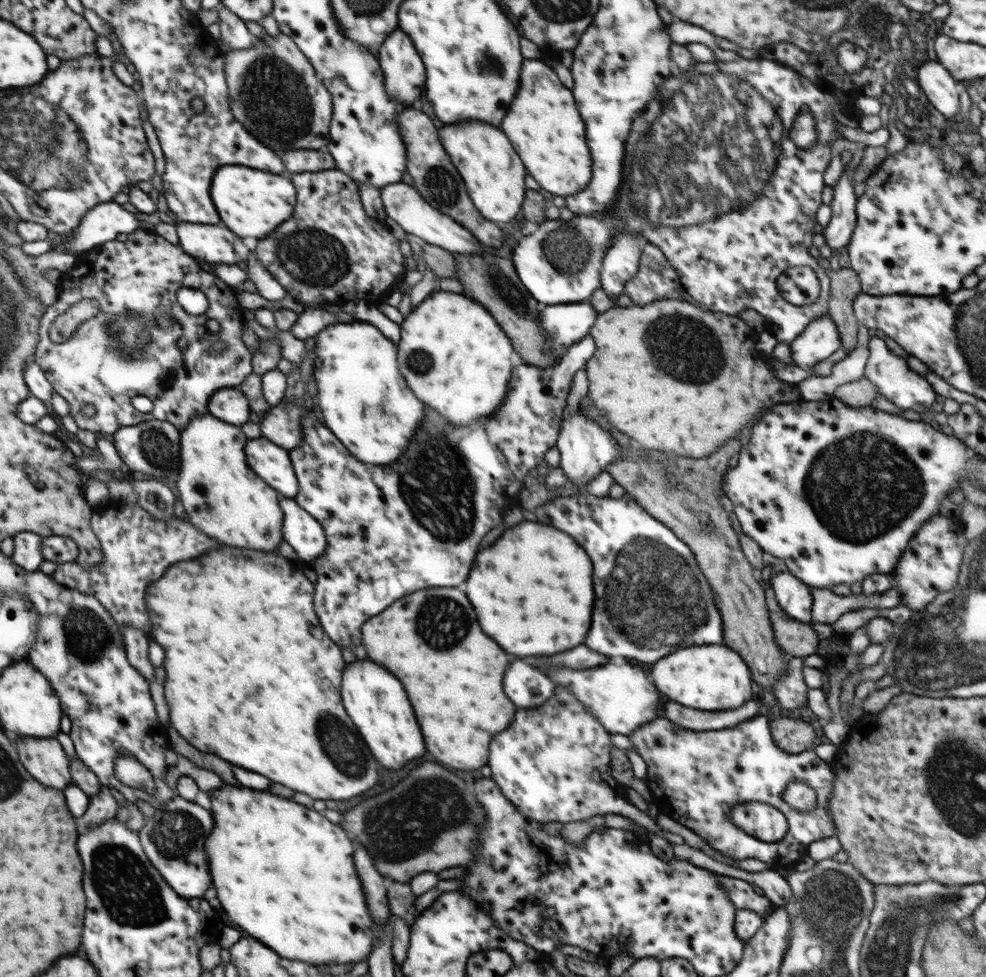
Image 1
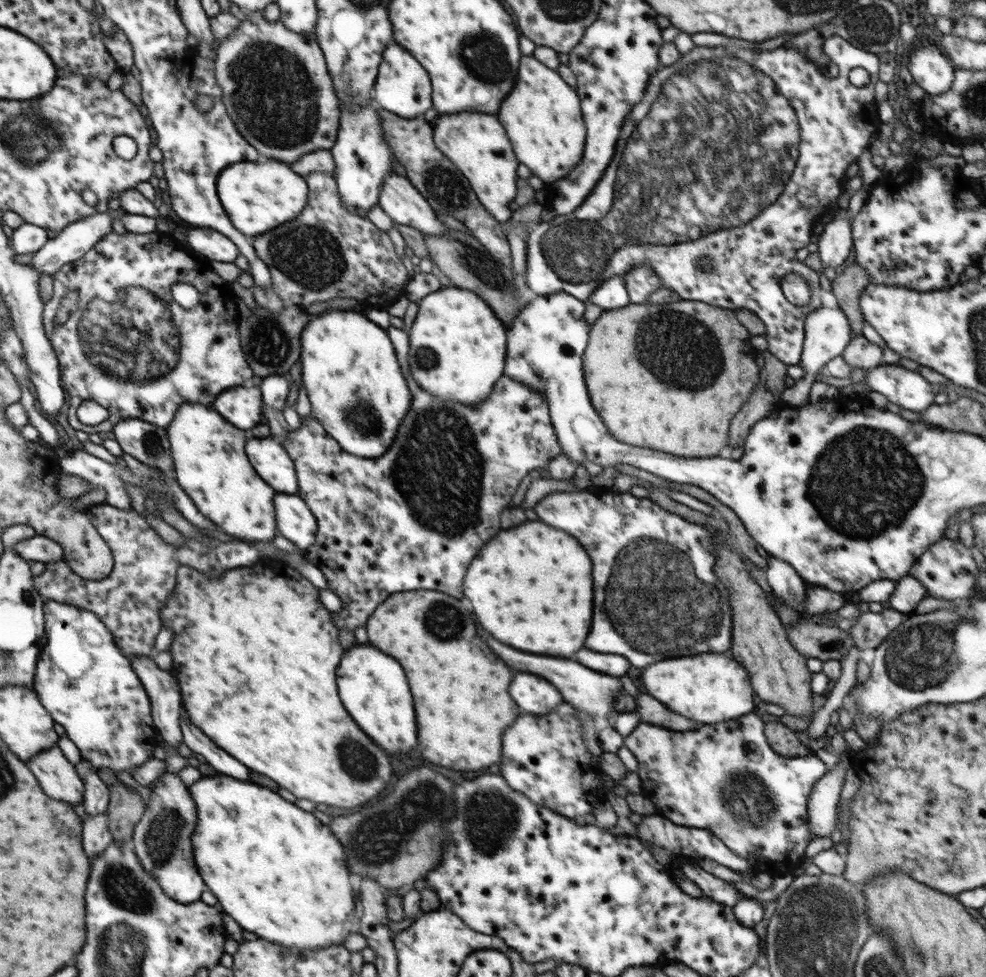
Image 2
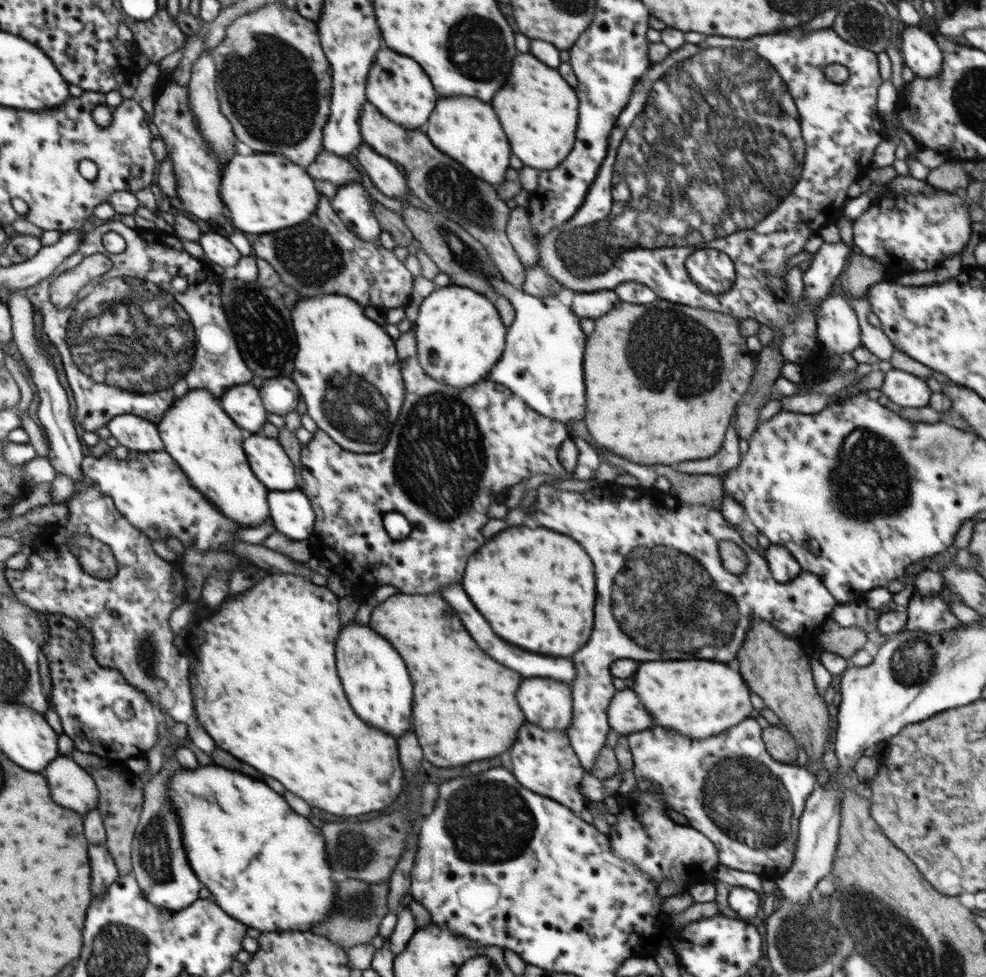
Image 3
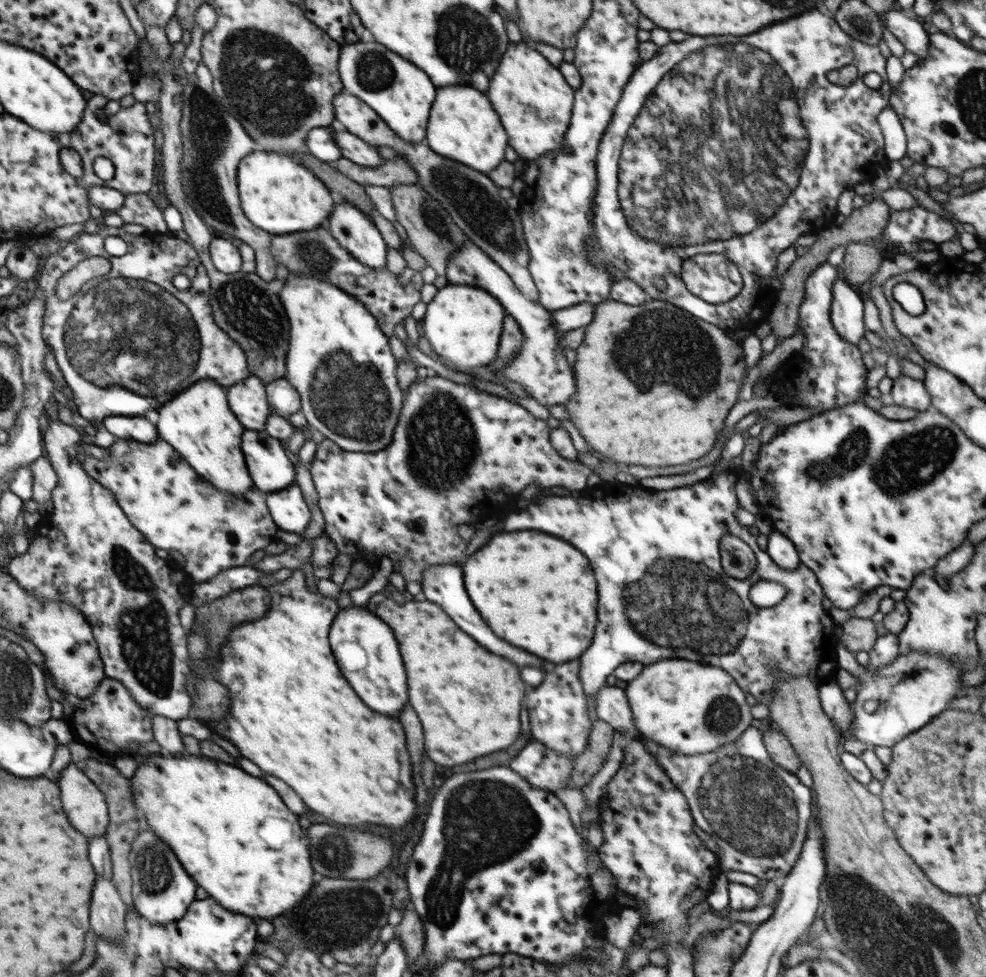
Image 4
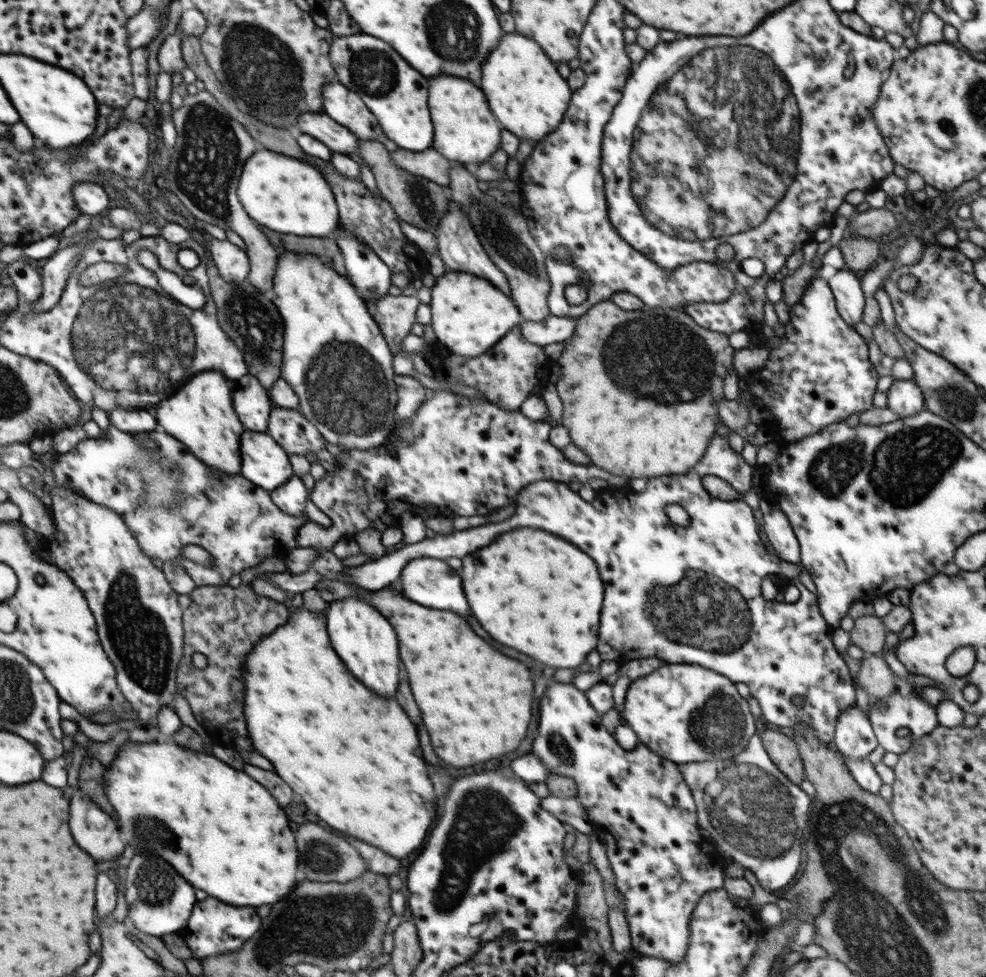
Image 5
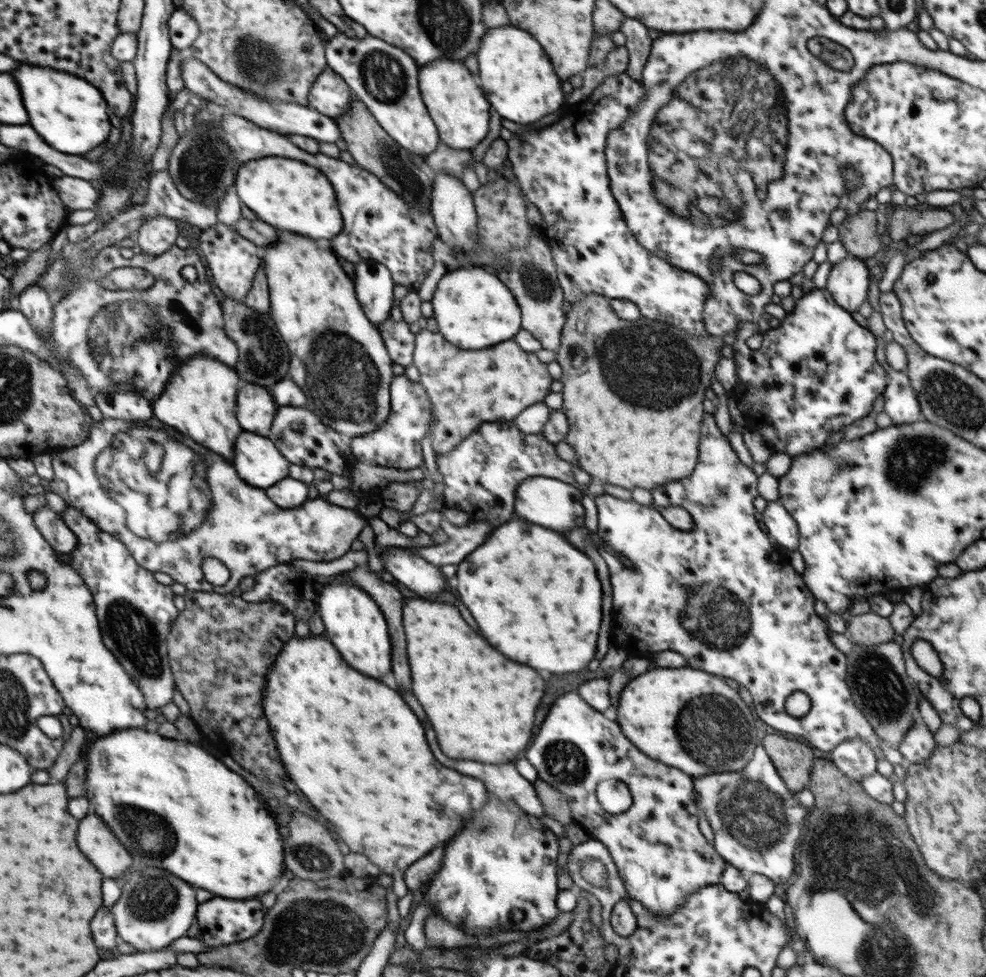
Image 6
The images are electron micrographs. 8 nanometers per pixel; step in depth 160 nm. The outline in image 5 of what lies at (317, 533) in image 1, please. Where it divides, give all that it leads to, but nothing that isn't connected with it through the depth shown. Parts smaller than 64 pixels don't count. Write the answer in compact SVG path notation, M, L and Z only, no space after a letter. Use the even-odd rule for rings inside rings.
M290 477L278 489L269 491L271 501L290 516L300 516L304 513L306 500L309 498L308 490L300 477Z

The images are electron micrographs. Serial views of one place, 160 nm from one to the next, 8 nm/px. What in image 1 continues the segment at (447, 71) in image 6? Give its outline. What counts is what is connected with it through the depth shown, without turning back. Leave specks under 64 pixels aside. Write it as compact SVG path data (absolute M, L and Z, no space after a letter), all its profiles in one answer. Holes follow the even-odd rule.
M472 120L470 124L452 124L443 126L439 130L439 139L444 150L451 158L452 164L457 168L460 176L465 182L468 196L480 214L490 222L503 225L510 223L514 218L521 216L521 206L526 200L526 167L523 165L519 154L516 154L513 144L500 128L491 124L482 124L478 120Z

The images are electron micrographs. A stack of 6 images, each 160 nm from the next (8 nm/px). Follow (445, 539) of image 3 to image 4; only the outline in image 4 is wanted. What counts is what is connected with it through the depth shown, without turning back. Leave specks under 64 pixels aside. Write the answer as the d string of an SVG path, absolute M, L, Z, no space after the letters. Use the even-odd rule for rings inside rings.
M437 374L435 376L429 375L424 379L417 377L415 383L410 385L407 392L404 392L404 396L402 412L400 412L400 426L396 426L394 442L388 444L386 448L376 452L348 452L346 449L334 444L332 440L326 438L317 446L316 455L308 466L315 489L318 492L319 507L325 520L325 529L322 530L322 535L328 537L336 544L342 556L350 556L349 572L358 572L358 576L362 576L362 580L366 580L366 576L370 576L370 572L374 573L375 568L378 568L379 561L386 560L386 556L392 558L393 568L394 562L400 558L402 563L400 563L399 572L404 577L406 590L418 600L424 600L422 577L426 567L458 565L466 560L464 551L468 544L454 528L462 528L462 524L470 522L470 512L474 512L474 508L482 508L484 510L486 500L492 502L505 498L508 494L519 494L530 484L537 484L539 489L551 486L564 486L574 493L581 493L581 491L585 491L596 482L596 477L594 477L594 473L590 468L584 466L579 460L572 462L564 460L565 458L558 454L558 451L550 441L550 432L552 432L553 426L548 426L546 421L535 418L526 408L512 400L480 391L465 384L461 385L452 382Z

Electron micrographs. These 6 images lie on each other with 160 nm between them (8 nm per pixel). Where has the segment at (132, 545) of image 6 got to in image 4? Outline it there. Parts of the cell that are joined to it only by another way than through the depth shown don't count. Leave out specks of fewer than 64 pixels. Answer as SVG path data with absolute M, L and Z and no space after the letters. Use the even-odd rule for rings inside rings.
M116 438L109 447L108 460L97 460L86 455L85 469L94 480L105 485L116 496L125 515L140 530L148 542L162 550L178 550L185 558L186 574L196 583L206 582L228 568L246 566L256 550L265 549L270 543L279 542L279 526L271 519L264 496L254 488L244 496L219 491L211 482L200 477L183 456L166 441L158 438L154 443L138 443L132 439Z

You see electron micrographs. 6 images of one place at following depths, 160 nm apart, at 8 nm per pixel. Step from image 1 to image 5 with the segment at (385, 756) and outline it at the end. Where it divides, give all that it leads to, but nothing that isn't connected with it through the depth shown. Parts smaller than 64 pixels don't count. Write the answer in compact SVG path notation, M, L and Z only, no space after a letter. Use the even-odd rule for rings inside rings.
M346 597L327 604L327 633L333 649L348 670L380 696L394 696L400 682L400 656L396 632L388 619L360 597Z

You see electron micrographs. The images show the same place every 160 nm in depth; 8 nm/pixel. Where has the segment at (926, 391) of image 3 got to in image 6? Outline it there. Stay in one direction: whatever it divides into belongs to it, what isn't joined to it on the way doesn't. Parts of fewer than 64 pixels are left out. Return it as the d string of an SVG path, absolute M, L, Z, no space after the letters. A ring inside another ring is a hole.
M876 336L876 359L888 376L887 387L883 392L884 413L894 425L913 424L923 419L918 397L912 388L905 371L897 371L887 363L886 342L883 336Z

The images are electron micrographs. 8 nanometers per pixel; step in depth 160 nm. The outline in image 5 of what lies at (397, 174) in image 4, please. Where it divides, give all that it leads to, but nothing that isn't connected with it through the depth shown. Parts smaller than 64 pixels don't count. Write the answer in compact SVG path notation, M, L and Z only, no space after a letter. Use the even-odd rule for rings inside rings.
M400 148L398 151L391 152L391 157L395 165L416 176L434 181L445 188L451 183L449 170L453 162L434 148L422 152Z

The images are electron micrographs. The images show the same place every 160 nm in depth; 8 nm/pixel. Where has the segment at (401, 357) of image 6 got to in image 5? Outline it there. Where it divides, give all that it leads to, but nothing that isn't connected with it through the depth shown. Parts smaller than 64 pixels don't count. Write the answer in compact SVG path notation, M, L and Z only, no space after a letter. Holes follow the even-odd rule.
M407 291L405 294L393 296L388 293L380 298L369 298L365 303L392 354L403 352L403 340L410 334L416 322L416 308L420 304L416 294Z

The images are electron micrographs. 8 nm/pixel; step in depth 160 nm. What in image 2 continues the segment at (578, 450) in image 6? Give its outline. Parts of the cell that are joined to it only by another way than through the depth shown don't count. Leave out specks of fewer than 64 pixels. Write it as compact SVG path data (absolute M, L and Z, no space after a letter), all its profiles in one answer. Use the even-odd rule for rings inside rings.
M681 300L662 304L646 302L641 305L630 302L616 310L602 311L599 318L591 325L589 341L583 354L585 383L588 387L590 402L602 418L602 423L606 425L610 435L624 444L652 448L652 450L666 452L672 456L684 456L684 458L691 459L718 457L720 450L729 444L730 420L740 410L740 406L734 406L734 398L736 402L746 404L750 400L753 388L761 382L759 379L761 365L758 364L758 360L762 357L762 353L752 346L751 338L750 332L736 319L736 311L698 301Z

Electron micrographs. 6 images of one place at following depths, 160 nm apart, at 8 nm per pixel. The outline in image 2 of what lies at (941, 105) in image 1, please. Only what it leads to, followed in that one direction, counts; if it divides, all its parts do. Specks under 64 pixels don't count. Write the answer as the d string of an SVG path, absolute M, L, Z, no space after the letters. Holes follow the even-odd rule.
M924 42L910 51L910 74L926 93L938 96L950 90L954 80L952 63L937 46Z

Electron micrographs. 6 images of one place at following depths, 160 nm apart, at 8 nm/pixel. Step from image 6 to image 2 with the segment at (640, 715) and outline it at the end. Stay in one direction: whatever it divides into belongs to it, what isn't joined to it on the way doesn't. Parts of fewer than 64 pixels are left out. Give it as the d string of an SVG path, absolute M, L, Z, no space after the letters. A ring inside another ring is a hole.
M700 654L678 660L664 660L642 670L646 692L676 714L699 724L716 724L754 712L754 694L745 668L722 654Z

